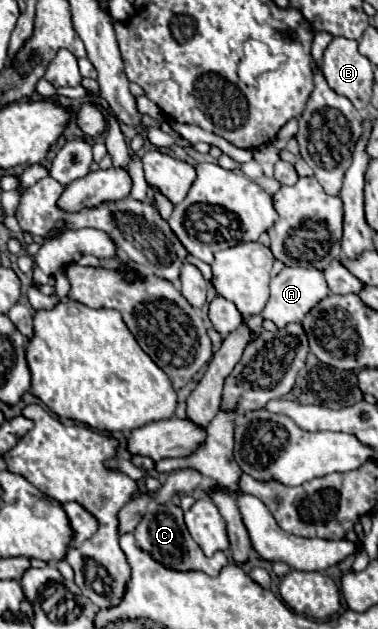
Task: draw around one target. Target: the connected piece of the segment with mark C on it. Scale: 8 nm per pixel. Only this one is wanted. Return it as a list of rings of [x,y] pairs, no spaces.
[[[158,504],[152,506],[150,512],[144,514],[144,518],[138,522],[136,530],[134,530],[136,542],[138,546],[142,546],[142,550],[150,552],[158,562],[174,568],[174,570],[202,570],[210,576],[218,574],[218,570],[228,562],[224,552],[216,552],[212,558],[204,556],[200,546],[192,540],[186,524],[184,524],[184,512],[180,506],[174,504]]]

